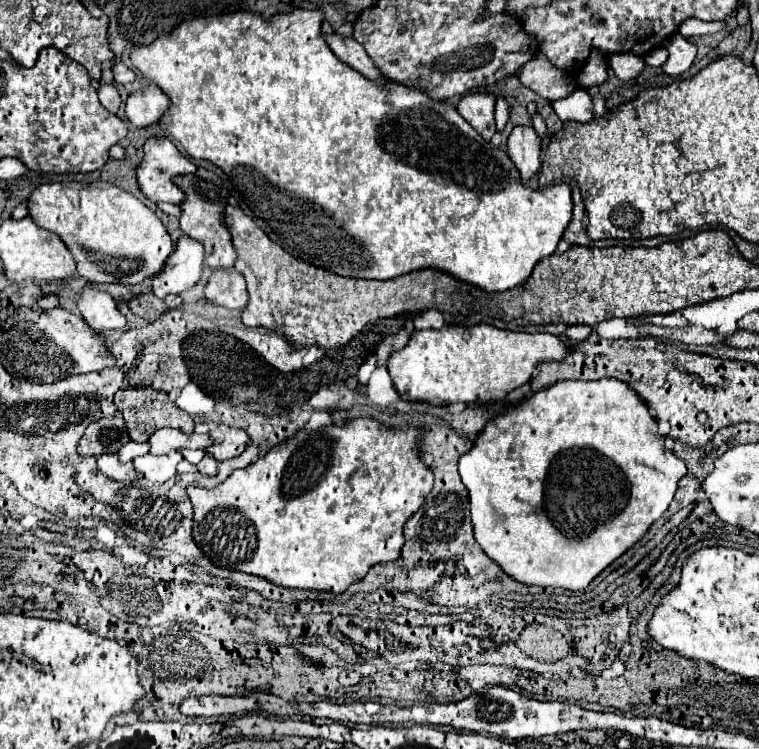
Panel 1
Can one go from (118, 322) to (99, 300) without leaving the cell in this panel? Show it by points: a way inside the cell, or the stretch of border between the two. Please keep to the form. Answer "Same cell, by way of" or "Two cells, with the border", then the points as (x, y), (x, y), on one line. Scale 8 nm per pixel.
Same cell, by way of (109, 310)

